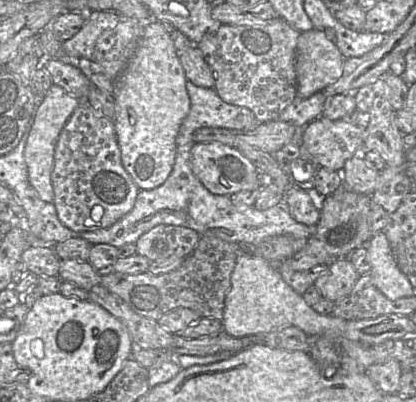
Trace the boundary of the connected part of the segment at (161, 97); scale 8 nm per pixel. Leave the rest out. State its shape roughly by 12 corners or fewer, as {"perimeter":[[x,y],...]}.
{"perimeter":[[161,22],[114,81],[121,161],[139,189],[172,171],[190,110]]}

